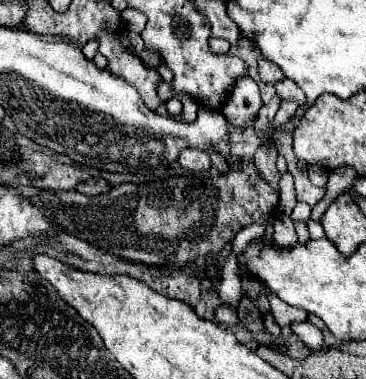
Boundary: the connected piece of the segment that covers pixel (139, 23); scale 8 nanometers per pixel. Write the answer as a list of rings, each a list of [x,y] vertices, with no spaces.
[[[127,7],[127,9],[121,13],[121,17],[123,17],[123,21],[127,23],[127,27],[129,27],[131,31],[135,31],[135,33],[141,33],[141,31],[145,29],[145,25],[147,25],[147,17],[145,17],[141,11],[131,9],[131,7]]]

